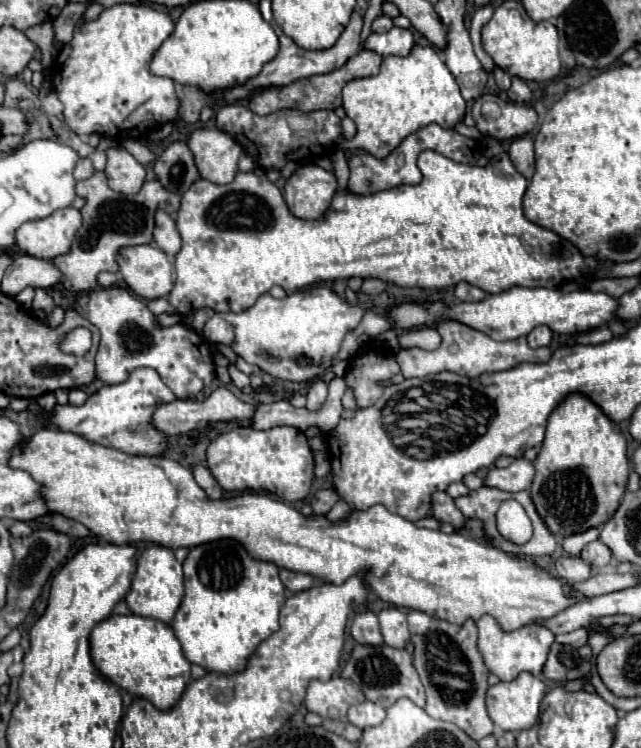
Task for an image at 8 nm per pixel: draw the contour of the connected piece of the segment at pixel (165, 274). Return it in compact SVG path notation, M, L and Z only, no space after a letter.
M154 245L120 249L118 265L126 285L142 299L152 301L172 291L174 265L168 255Z

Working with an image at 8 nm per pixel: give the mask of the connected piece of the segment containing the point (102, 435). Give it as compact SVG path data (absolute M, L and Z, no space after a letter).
M134 369L124 383L102 385L96 395L90 395L82 407L56 405L52 423L62 431L72 431L88 441L120 449L130 455L158 455L166 449L166 439L152 439L156 431L150 427L150 417L158 405L174 401L174 393L166 387L154 369Z

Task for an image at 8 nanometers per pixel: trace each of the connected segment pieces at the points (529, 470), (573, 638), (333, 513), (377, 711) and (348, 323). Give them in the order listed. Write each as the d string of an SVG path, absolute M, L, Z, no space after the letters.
M520 457L514 459L510 467L506 469L490 469L486 475L486 485L498 487L502 491L524 491L532 485L532 479L536 475L536 469L532 461Z
M576 629L576 631L572 631L572 633L558 635L556 641L558 641L560 645L570 645L570 647L578 649L578 647L586 645L586 641L588 641L588 631L586 631L586 629Z
M338 501L332 510L330 510L326 517L332 522L339 521L340 519L344 518L349 512L351 511L350 506L344 501Z
M364 701L348 709L348 721L360 729L380 725L384 719L386 719L386 709L382 709L380 705L374 705L372 701Z
M312 285L290 293L284 299L274 299L270 293L242 313L214 313L202 329L202 337L212 343L230 345L240 357L254 361L272 377L308 383L320 379L340 351L346 333L354 331L366 309L348 303L326 285Z

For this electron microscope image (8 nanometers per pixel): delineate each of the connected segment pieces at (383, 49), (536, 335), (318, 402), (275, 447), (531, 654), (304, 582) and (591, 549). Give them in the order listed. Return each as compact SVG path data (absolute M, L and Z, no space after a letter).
M392 27L388 33L372 33L364 41L364 49L370 49L382 57L388 55L408 55L414 45L414 35L410 29Z
M540 325L540 327L532 329L526 339L528 339L528 345L534 347L534 349L536 347L548 347L550 341L552 341L552 331L546 325Z
M316 381L316 383L312 383L310 385L310 389L308 389L308 403L306 403L306 409L310 409L310 411L318 411L322 405L324 405L324 401L326 401L326 397L328 397L328 387L326 387L326 383L324 381Z
M290 426L269 430L236 427L210 443L206 461L224 491L268 491L288 503L304 499L314 477L314 457L308 439L302 431Z
M484 615L476 625L478 625L478 649L484 657L486 667L494 675L498 675L500 681L512 681L522 671L528 671L536 677L542 675L542 665L546 665L550 645L554 643L554 635L546 627L542 627L540 623L532 623L518 631L506 633L498 627L494 617L490 617L490 615Z
M280 569L280 577L282 577L282 583L286 585L286 589L290 589L292 593L310 589L310 585L314 585L314 577L306 575L306 573L296 573L296 571Z
M594 541L594 543L588 543L582 549L580 559L588 561L592 565L592 569L602 569L602 567L606 567L610 563L612 551L606 545L602 545L602 541Z

